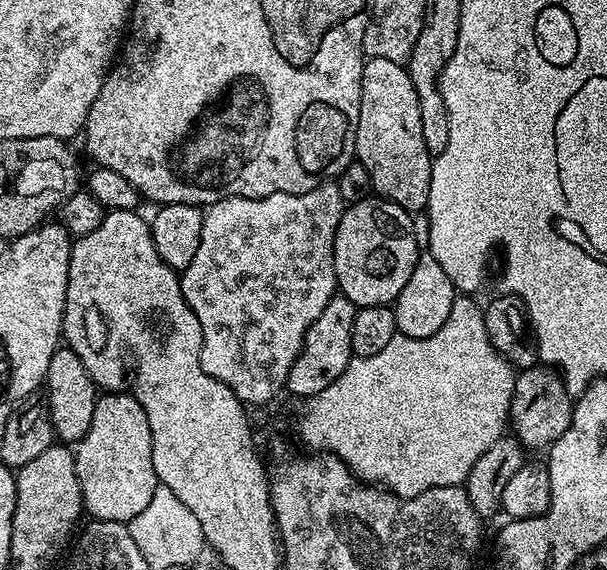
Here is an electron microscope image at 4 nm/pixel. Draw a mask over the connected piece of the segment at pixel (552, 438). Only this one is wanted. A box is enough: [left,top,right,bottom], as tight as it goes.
[509,365,574,449]

